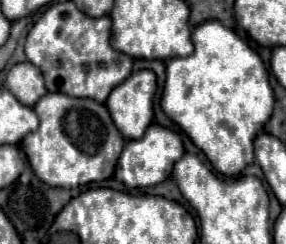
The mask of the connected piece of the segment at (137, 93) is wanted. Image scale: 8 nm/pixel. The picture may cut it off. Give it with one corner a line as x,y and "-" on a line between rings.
152,71
132,73
122,85
114,87
106,99
106,109
124,139
138,139
152,123
152,97
156,75

